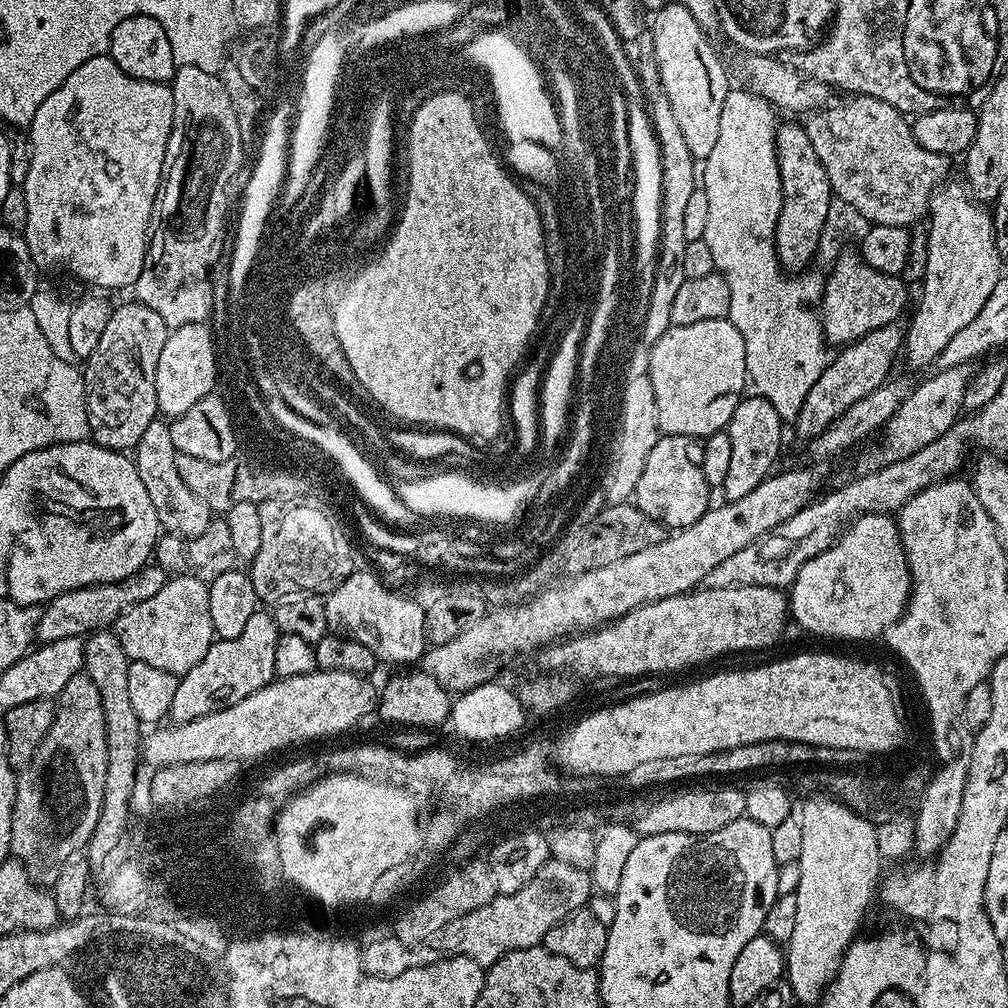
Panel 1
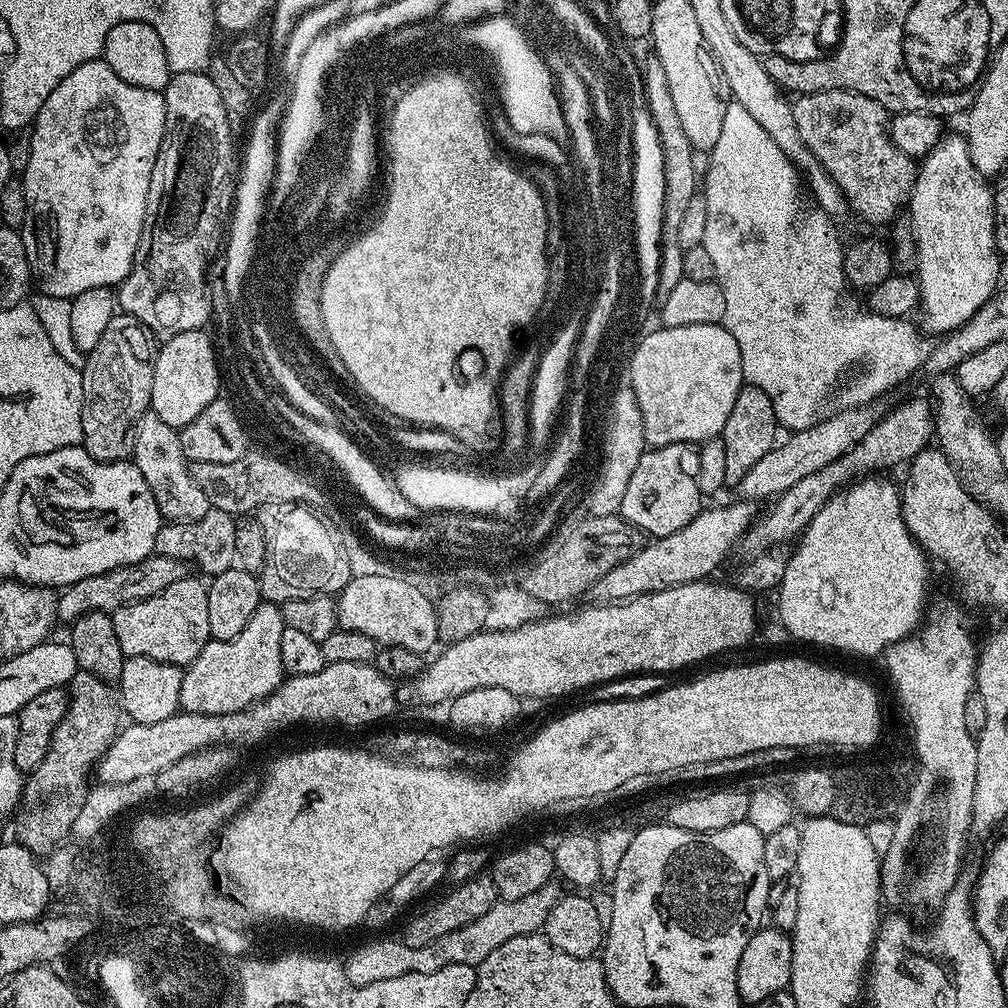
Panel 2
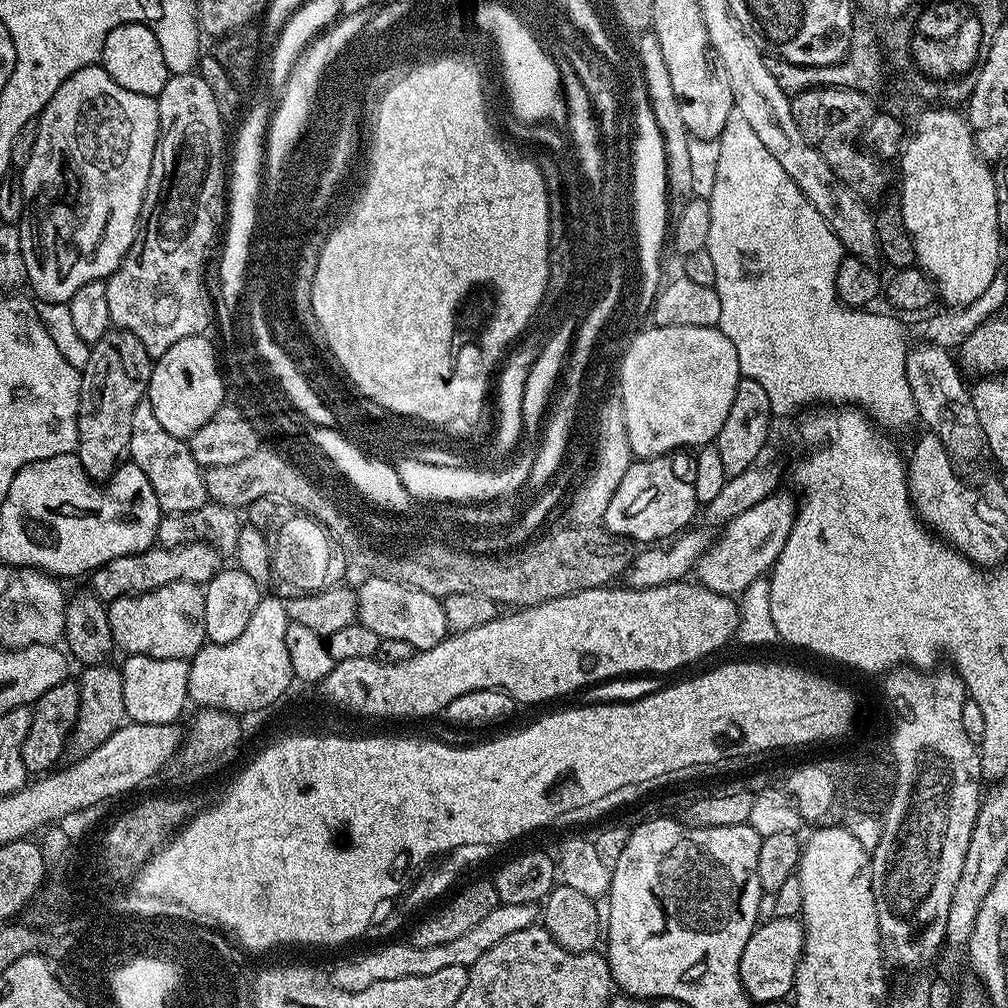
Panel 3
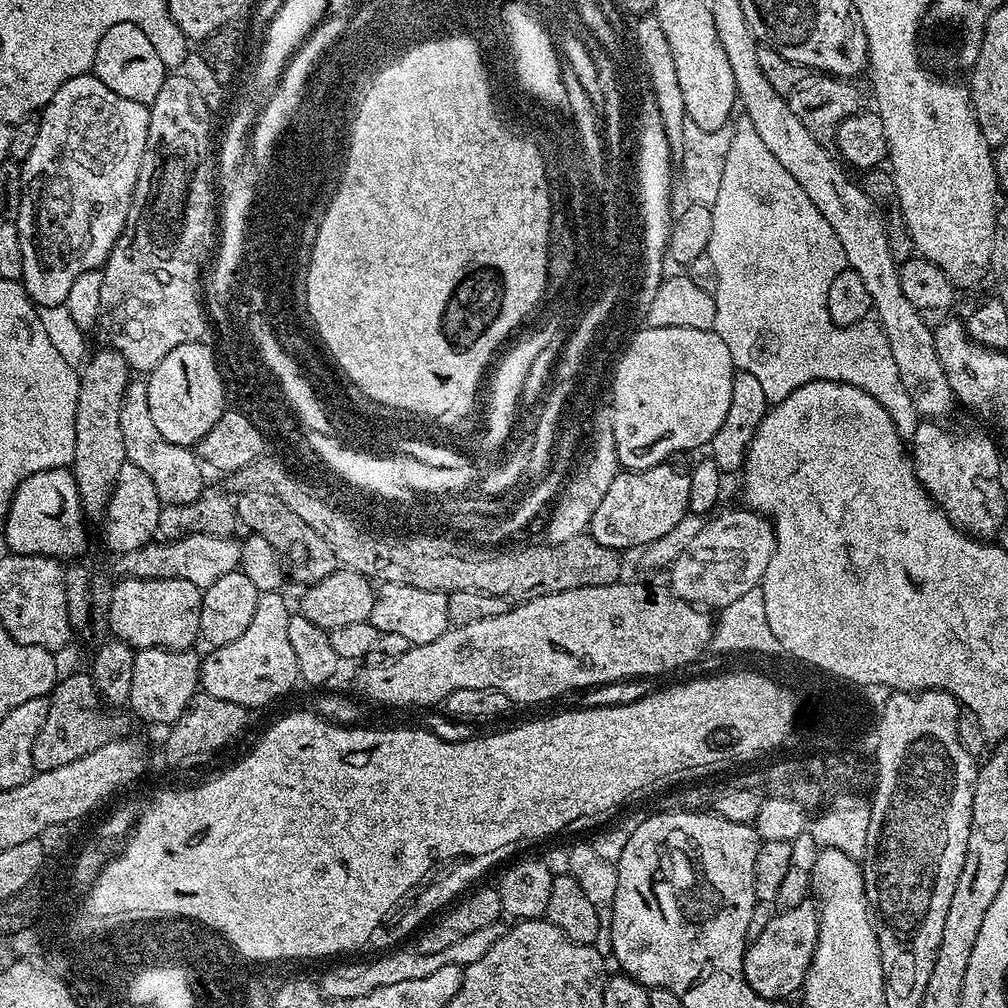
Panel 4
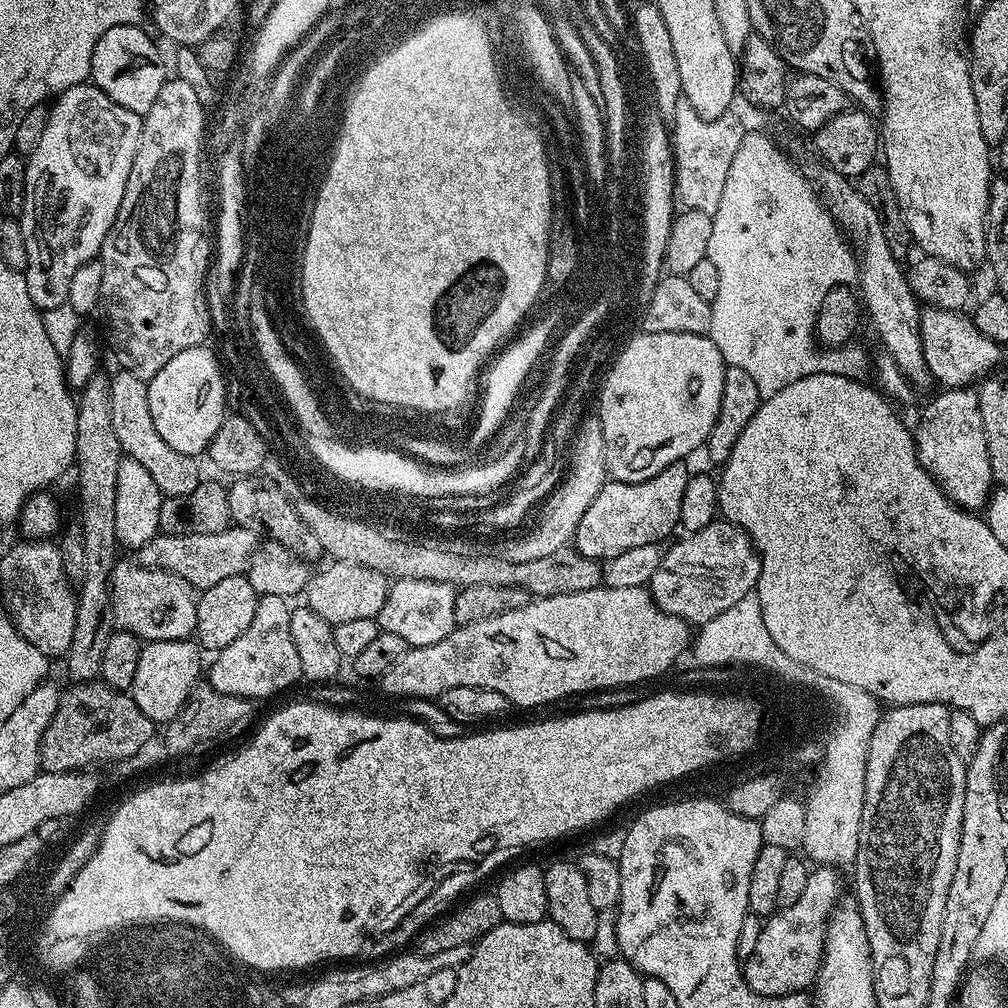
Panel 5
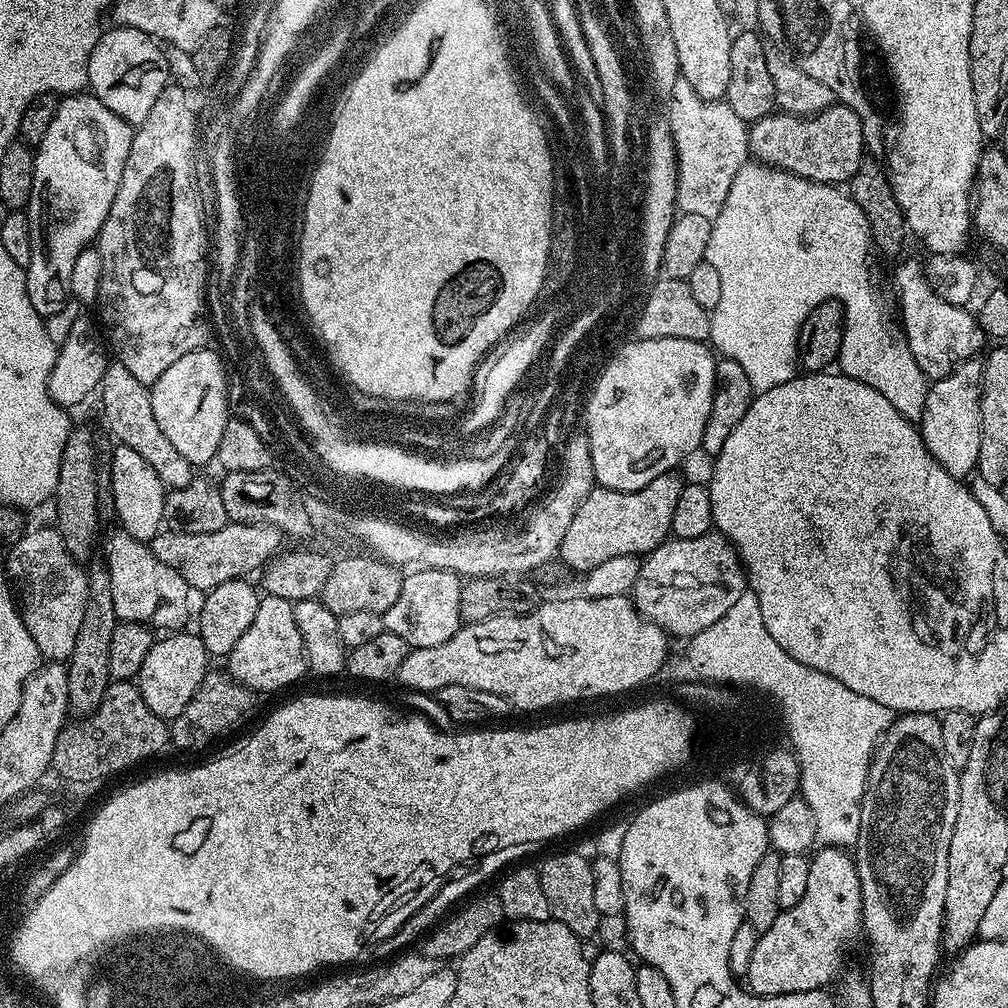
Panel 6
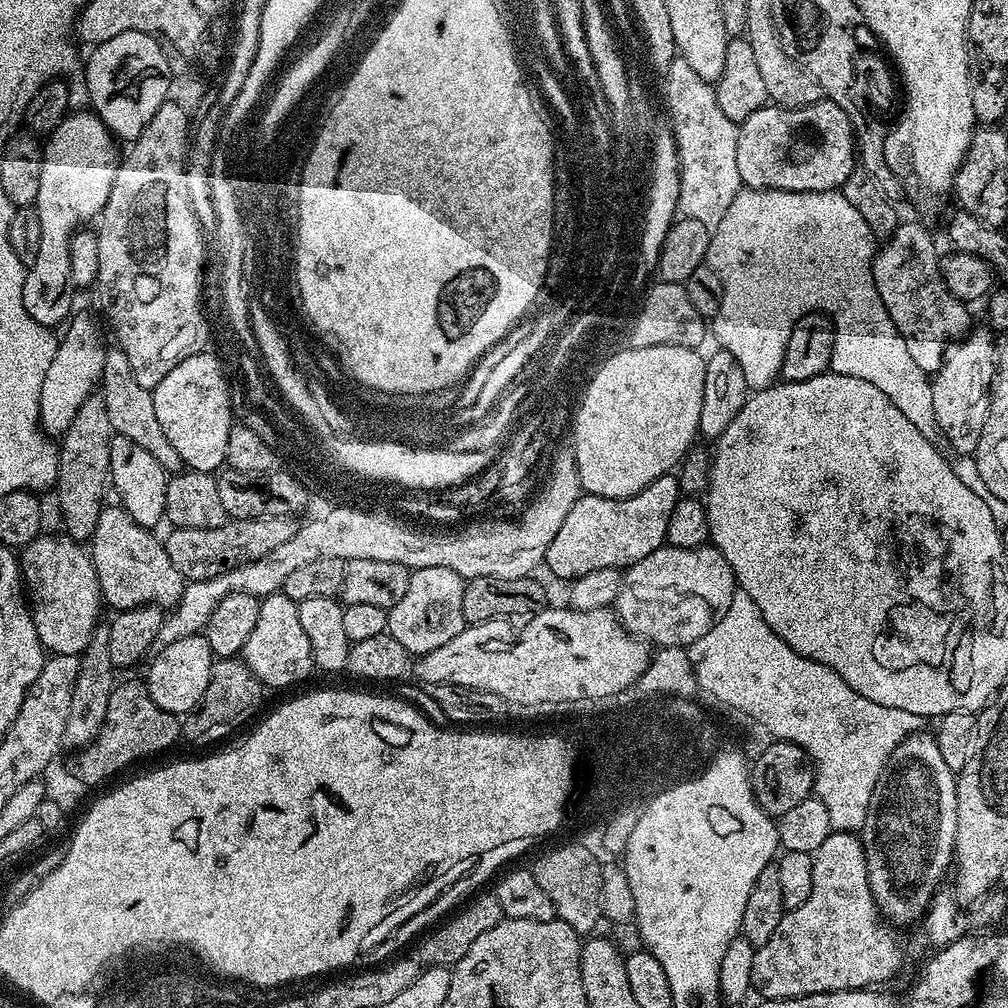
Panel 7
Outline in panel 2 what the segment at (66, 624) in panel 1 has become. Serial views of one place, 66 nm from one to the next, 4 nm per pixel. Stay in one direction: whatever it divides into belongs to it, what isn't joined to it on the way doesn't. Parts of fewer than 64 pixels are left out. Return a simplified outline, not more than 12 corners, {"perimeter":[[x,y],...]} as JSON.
{"perimeter":[[153,554],[82,578],[57,595],[56,619],[162,594],[189,565]]}

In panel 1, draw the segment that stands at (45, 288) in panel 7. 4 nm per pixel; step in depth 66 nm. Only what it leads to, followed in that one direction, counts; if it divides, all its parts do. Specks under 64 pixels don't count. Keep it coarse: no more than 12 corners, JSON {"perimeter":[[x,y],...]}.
{"perimeter":[[107,54],[38,106],[37,269],[131,289],[171,87]]}

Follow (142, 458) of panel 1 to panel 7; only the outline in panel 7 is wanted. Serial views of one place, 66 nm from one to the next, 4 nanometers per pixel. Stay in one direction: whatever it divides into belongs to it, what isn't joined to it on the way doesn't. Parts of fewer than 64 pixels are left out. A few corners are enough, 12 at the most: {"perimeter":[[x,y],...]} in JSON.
{"perimeter":[[119,346],[109,347],[98,388],[113,433],[143,446],[165,472],[181,471]]}

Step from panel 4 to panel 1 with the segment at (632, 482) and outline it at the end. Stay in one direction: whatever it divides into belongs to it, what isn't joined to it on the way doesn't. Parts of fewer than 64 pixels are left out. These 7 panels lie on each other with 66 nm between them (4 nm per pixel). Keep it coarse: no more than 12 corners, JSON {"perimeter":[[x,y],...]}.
{"perimeter":[[661,435],[636,508],[668,530],[710,507],[703,443]]}

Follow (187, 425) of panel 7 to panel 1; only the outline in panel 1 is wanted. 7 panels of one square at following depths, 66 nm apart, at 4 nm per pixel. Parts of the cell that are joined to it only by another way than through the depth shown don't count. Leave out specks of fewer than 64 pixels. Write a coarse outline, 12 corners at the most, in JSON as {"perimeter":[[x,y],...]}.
{"perimeter":[[171,329],[156,393],[168,418],[216,387],[213,329]]}

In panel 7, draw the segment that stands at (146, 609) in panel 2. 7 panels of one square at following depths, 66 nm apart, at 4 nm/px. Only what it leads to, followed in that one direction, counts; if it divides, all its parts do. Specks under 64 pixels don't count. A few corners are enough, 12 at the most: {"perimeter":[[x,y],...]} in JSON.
{"perimeter":[[123,506],[90,541],[105,605],[180,603],[164,541]]}

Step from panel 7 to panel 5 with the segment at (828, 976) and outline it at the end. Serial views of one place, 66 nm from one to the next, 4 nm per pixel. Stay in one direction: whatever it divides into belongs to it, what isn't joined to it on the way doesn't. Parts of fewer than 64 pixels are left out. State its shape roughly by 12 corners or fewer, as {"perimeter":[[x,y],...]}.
{"perimeter":[[816,866],[794,906],[763,921],[742,964],[763,996],[816,983],[828,920],[835,867]]}

